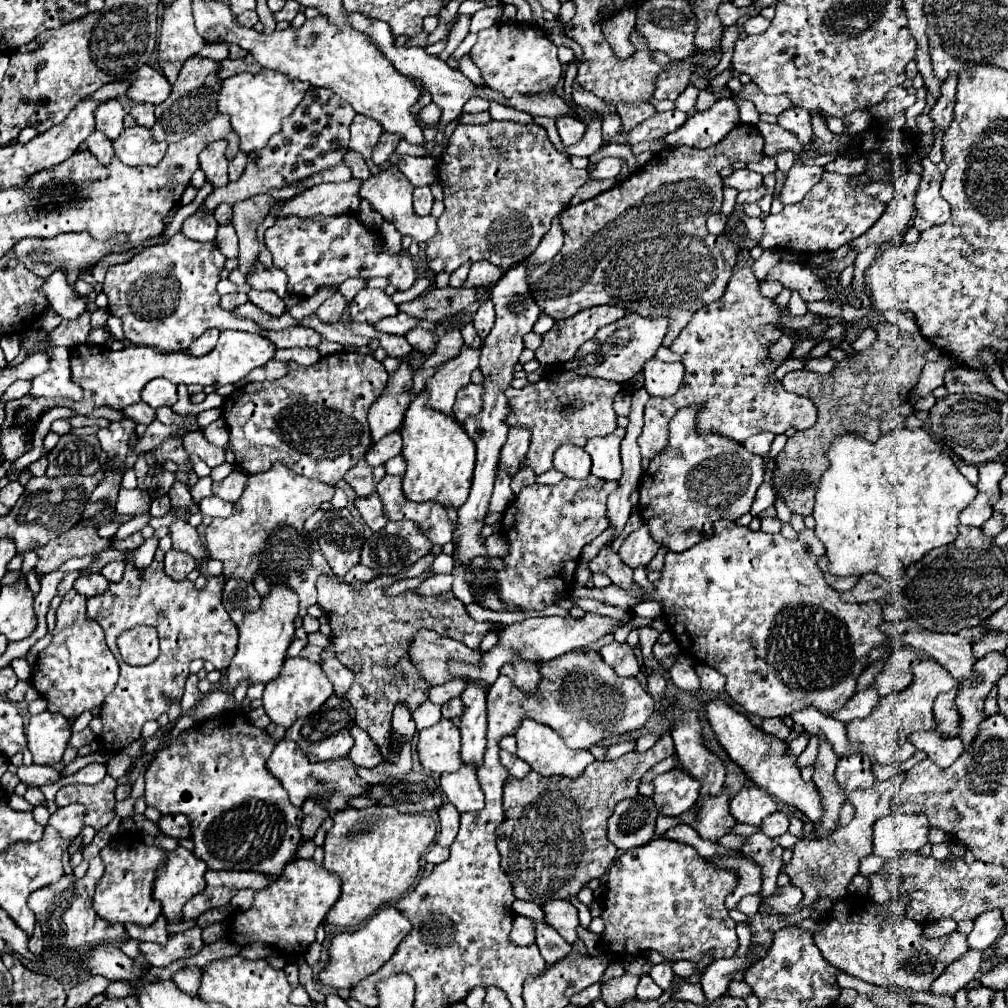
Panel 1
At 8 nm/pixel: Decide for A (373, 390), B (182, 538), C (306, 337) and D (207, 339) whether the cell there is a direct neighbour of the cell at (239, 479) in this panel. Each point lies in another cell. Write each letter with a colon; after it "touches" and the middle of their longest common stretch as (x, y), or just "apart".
A: touches (242, 470)
B: apart
C: apart
D: apart

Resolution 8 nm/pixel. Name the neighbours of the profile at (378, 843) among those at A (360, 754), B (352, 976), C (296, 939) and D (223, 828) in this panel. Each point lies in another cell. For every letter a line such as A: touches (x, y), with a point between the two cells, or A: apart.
A: apart
B: touches (367, 919)
C: touches (340, 888)
D: apart

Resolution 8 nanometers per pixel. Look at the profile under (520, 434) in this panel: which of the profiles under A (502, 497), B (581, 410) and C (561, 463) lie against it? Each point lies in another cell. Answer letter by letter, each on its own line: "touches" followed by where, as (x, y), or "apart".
A: touches (505, 472)
B: touches (528, 440)
C: apart

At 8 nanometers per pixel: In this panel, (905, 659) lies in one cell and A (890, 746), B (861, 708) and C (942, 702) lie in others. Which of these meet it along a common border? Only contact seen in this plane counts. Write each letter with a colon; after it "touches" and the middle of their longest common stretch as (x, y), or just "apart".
A: touches (903, 687)
B: touches (876, 690)
C: apart

